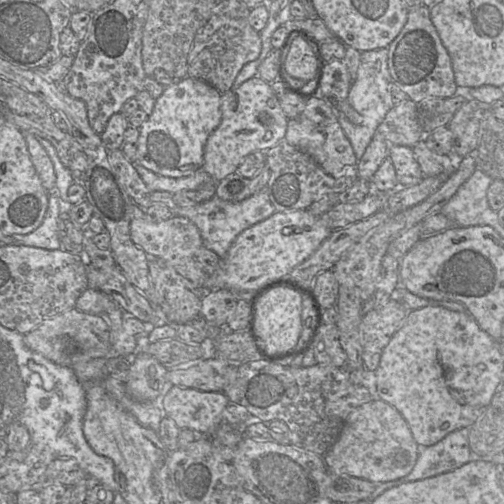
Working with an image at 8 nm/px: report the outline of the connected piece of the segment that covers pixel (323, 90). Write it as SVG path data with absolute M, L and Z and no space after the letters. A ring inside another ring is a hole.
M334 60L325 63L317 98L334 97L338 103L346 101L352 85L346 65L343 61Z

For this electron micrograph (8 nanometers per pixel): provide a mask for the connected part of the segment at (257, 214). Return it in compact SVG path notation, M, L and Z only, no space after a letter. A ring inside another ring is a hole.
M267 186L238 203L224 201L214 196L194 207L178 207L172 211L174 216L191 220L200 231L203 247L215 252L221 260L225 258L231 244L242 231L269 218L275 212Z

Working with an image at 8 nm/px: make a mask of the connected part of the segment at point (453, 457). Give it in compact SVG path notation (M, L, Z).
M463 427L449 433L436 444L425 447L419 453L415 466L407 476L376 484L370 495L372 501L387 489L453 471L471 461L468 435L469 427Z

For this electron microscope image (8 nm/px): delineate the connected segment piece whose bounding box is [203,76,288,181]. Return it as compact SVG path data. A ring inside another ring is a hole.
M258 76L250 78L236 89L222 93L221 113L221 122L209 136L204 149L203 170L214 181L235 173L249 154L265 152L285 139L288 118L271 84Z

